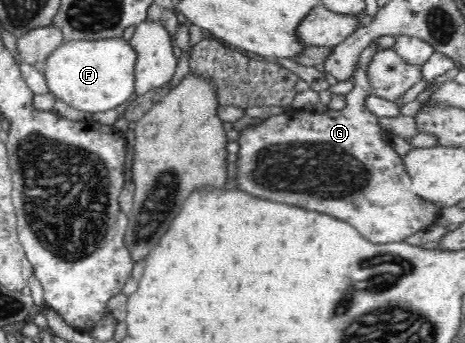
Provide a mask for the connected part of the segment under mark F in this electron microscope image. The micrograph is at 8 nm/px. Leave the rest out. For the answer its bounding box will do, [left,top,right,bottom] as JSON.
[42,36,137,114]

